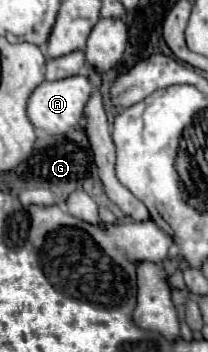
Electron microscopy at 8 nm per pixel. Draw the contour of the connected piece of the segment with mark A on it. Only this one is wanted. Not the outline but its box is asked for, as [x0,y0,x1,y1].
[27,75,93,135]

